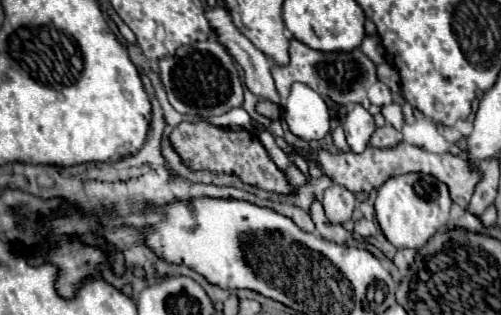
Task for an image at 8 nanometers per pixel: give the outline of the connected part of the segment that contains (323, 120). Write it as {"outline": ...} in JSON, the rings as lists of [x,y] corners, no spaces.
{"outline":[[[302,83],[292,85],[284,103],[284,119],[290,131],[304,141],[318,141],[330,131],[330,115],[324,99]]]}

